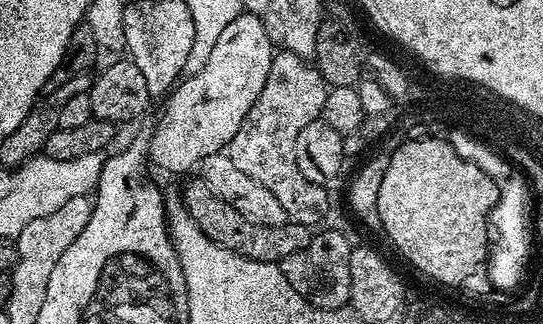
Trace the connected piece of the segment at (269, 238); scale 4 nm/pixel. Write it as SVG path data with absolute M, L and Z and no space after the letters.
M192 178L184 186L181 203L187 208L187 213L193 218L193 222L197 222L199 229L214 244L233 250L247 260L278 264L279 261L289 258L289 254L297 254L297 250L305 250L313 235L312 229L303 224L288 222L281 226L265 226L257 222L249 222L245 214L233 210L229 202L217 198L209 190L209 186L205 186L205 182L198 178Z

